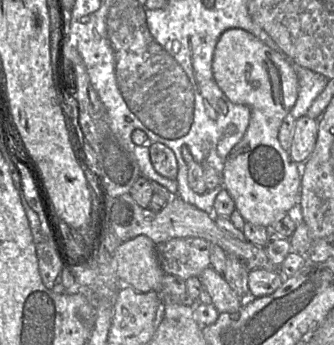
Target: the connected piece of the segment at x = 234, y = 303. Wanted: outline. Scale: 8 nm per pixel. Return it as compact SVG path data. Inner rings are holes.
M212 267L203 270L200 280L212 299L212 305L219 313L234 313L240 309L242 306L240 299L235 295L223 276Z

